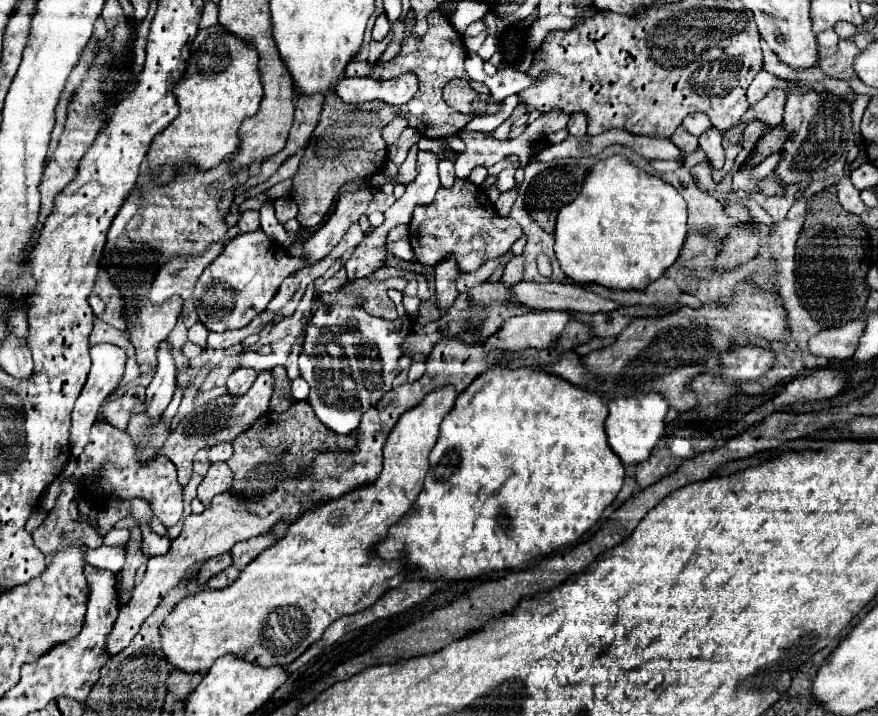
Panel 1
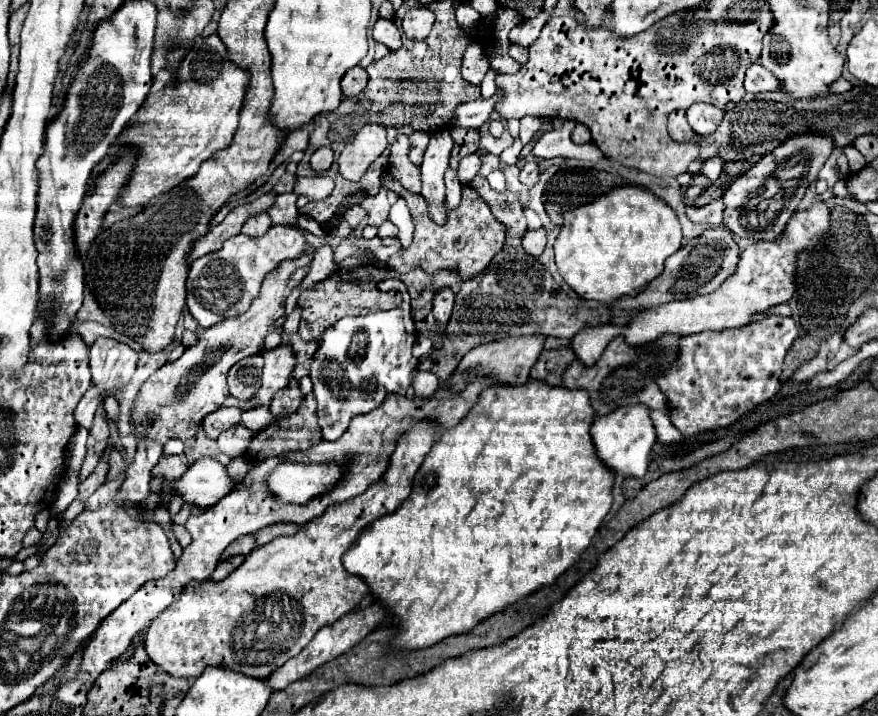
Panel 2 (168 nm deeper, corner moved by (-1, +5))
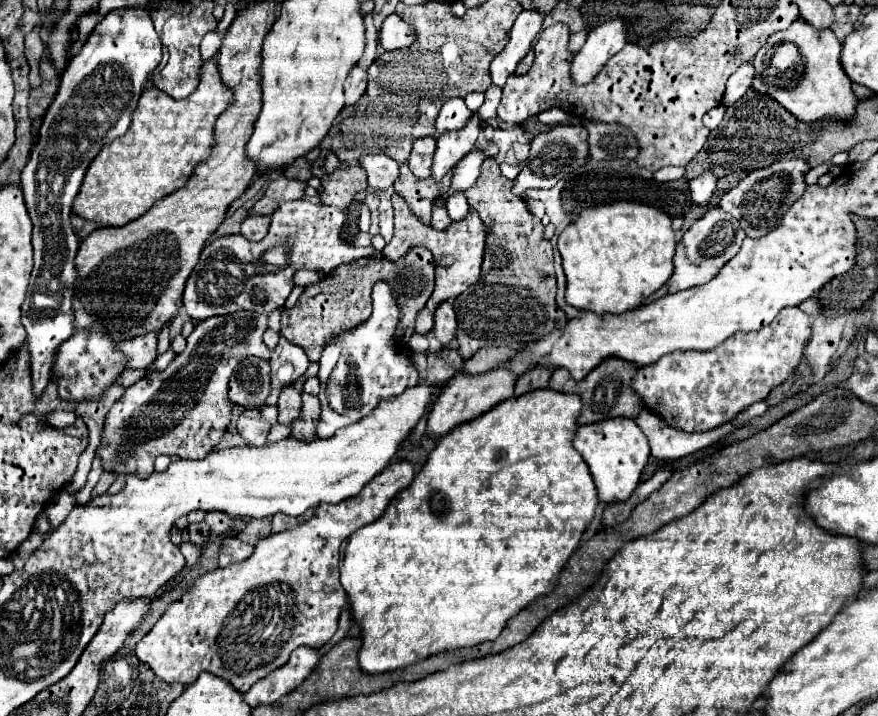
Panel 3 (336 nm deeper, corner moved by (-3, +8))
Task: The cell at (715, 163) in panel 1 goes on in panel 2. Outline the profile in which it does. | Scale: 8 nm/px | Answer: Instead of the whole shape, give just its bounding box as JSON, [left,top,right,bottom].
[702,156,724,182]

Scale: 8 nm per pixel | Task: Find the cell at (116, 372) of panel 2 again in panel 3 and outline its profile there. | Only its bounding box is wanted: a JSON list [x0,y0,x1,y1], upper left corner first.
[116,335,158,369]

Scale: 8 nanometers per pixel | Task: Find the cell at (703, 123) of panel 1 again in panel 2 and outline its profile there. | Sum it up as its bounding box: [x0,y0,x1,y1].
[686,104,724,136]

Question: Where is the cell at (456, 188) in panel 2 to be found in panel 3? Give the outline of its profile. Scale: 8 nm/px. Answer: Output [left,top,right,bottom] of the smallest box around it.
[446,191,468,221]

